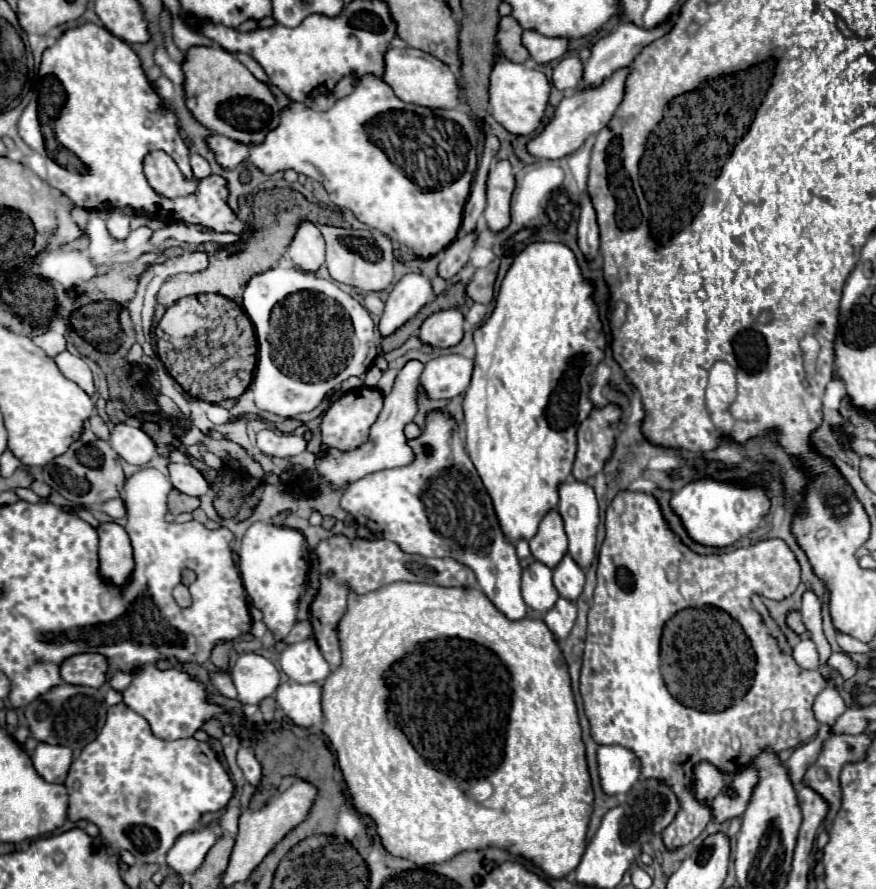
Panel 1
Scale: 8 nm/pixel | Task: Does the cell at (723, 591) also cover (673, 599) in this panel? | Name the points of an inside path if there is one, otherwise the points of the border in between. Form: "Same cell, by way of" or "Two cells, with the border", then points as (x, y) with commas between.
Same cell, by way of (699, 601)

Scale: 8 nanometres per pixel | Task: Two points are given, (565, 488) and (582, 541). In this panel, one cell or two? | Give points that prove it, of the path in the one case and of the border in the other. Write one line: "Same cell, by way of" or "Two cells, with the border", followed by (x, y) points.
Same cell, by way of (583, 512), (586, 535)

